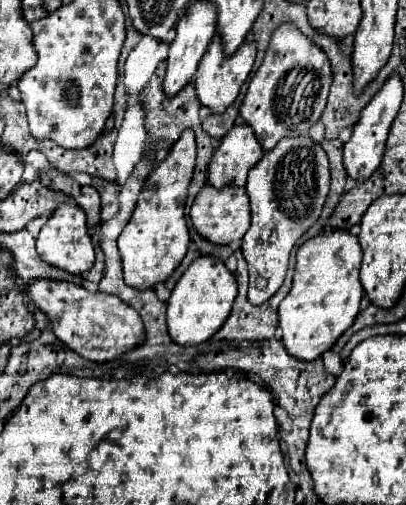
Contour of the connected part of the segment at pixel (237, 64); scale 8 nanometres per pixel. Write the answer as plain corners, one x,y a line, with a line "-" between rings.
213,40
193,76
193,86
197,92
199,104
209,108
213,114
223,114
235,102
243,82
247,80
247,76
253,68
253,62
255,62
255,44
253,42
245,42
243,48
239,48
239,52
235,52
235,56
231,56
231,60
223,60
223,54
219,54
219,44
215,44
215,40

